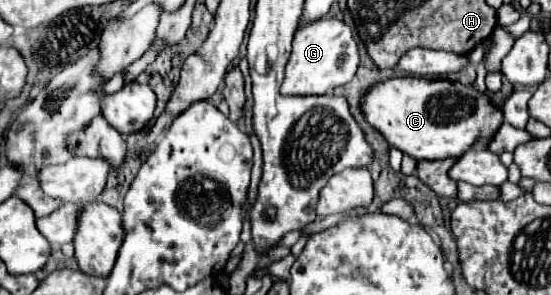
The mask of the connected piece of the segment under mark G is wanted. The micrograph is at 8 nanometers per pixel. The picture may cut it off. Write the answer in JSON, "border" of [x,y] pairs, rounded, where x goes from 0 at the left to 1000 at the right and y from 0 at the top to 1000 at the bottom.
{"border":[[[583,61],[535,108],[532,176],[517,231],[510,319],[535,319],[535,325],[601,319],[604,298],[637,278],[648,217],[652,217],[652,163],[637,95],[612,61]]]}

